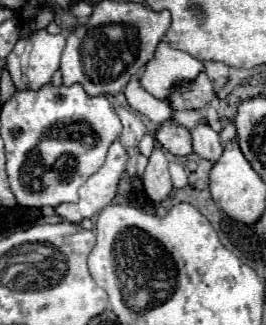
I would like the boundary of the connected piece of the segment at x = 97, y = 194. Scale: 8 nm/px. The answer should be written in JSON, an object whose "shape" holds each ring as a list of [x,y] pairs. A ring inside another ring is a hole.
{"shape":[[[113,141],[103,167],[97,173],[93,173],[87,179],[87,183],[79,189],[79,201],[61,203],[55,207],[55,213],[61,219],[67,219],[69,223],[75,225],[81,223],[83,219],[93,219],[103,207],[107,207],[113,201],[117,183],[125,173],[125,163],[127,163],[127,151],[119,141]]]}

